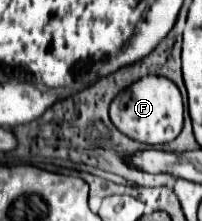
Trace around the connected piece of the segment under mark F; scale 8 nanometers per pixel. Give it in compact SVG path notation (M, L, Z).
M145 75L131 83L125 91L121 91L109 109L109 117L119 131L139 143L147 145L163 145L173 141L183 127L183 101L177 85L167 77Z

